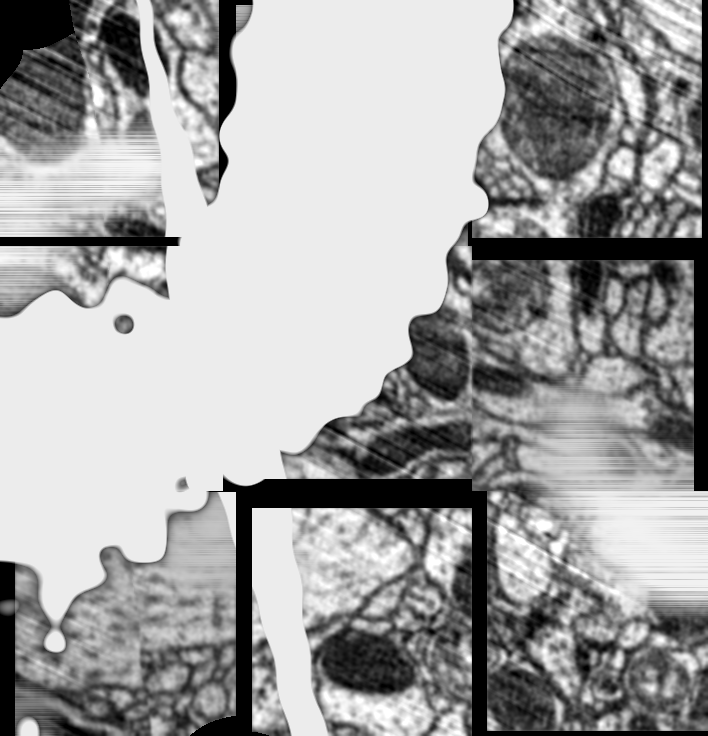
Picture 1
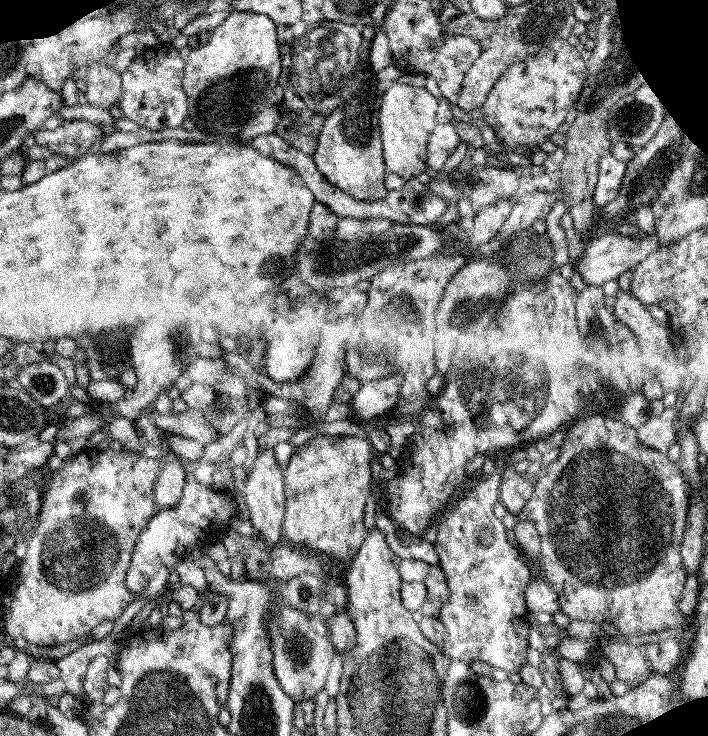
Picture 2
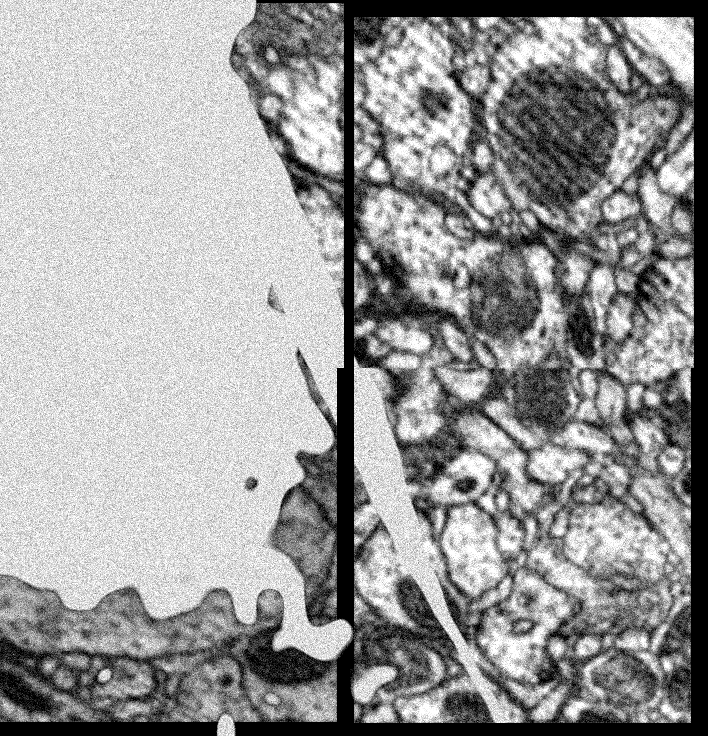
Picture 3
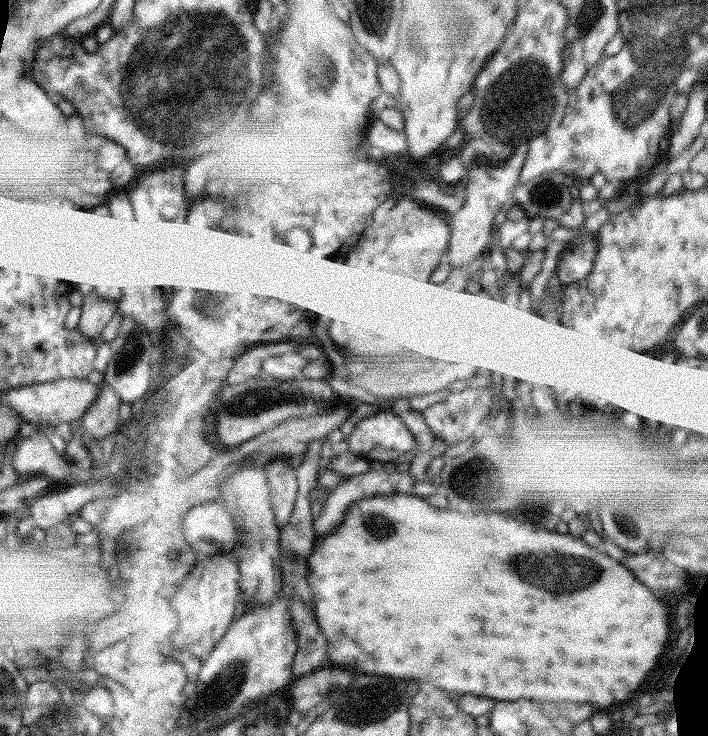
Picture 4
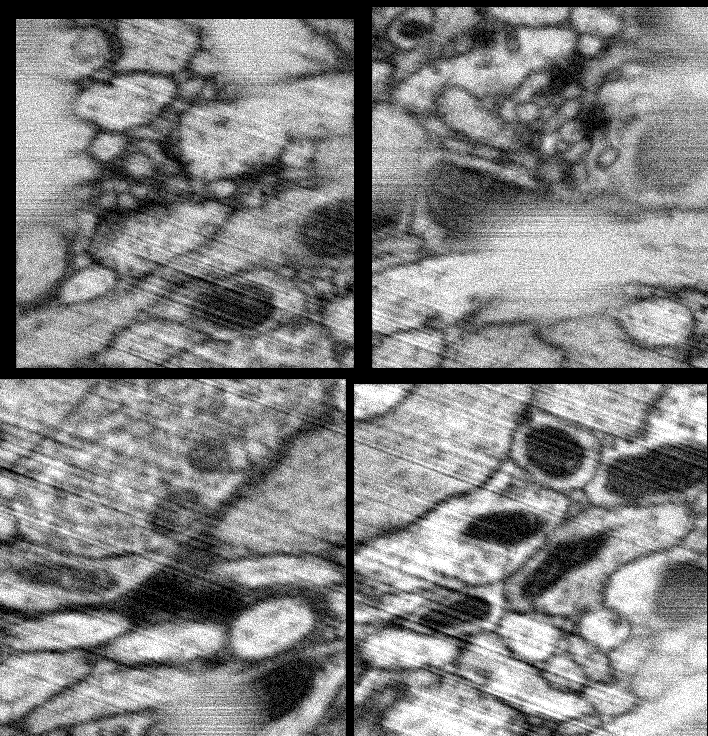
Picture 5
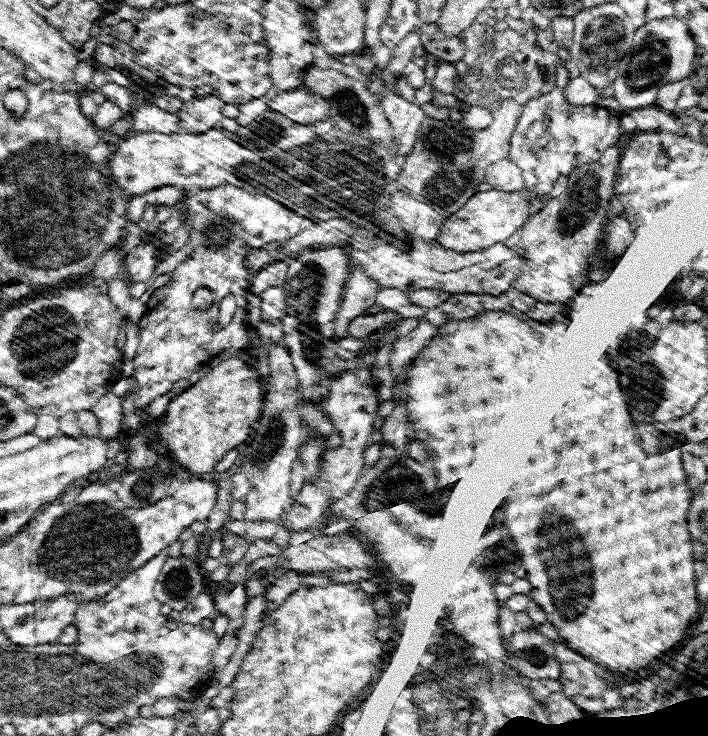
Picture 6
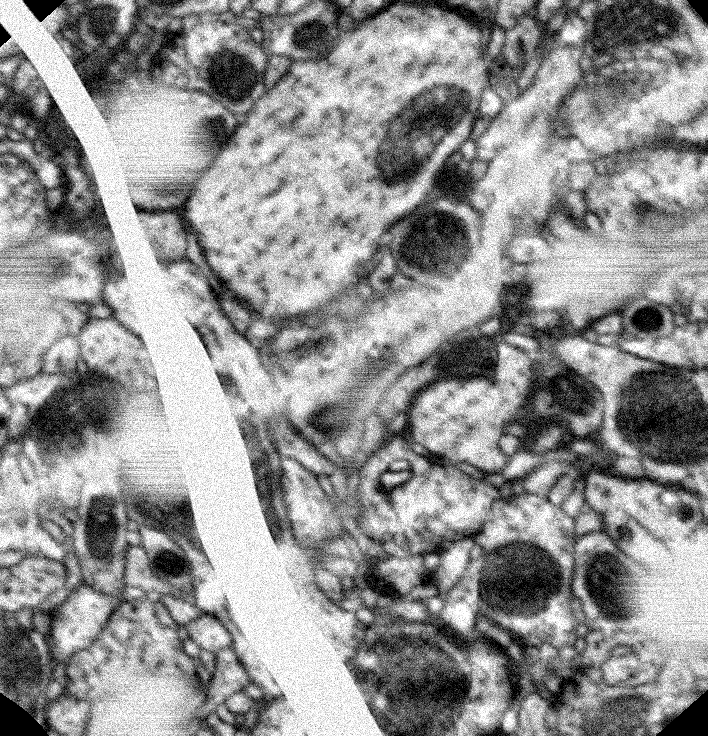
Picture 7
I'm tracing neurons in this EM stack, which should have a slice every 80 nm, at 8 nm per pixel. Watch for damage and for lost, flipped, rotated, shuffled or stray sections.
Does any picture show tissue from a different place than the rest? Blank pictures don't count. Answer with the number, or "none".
5

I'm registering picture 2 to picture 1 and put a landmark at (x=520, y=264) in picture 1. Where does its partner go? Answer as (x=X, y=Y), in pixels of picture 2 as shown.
(x=531, y=396)

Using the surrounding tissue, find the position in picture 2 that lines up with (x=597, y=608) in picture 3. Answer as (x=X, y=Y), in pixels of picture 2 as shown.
(x=502, y=38)

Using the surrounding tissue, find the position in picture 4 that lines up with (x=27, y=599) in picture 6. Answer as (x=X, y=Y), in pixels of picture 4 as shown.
(x=572, y=20)

